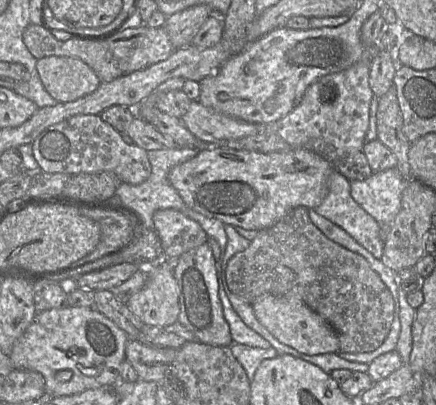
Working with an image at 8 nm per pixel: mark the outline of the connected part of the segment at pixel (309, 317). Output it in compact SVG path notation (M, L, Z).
M263 295L252 304L257 320L278 341L306 355L339 352L339 339L333 327L296 295Z

